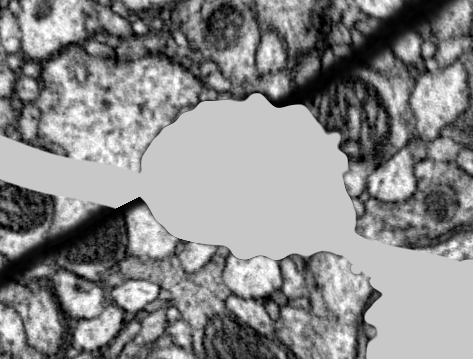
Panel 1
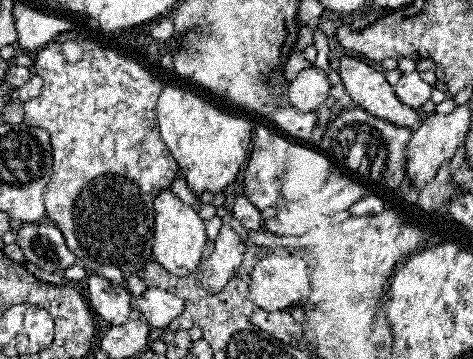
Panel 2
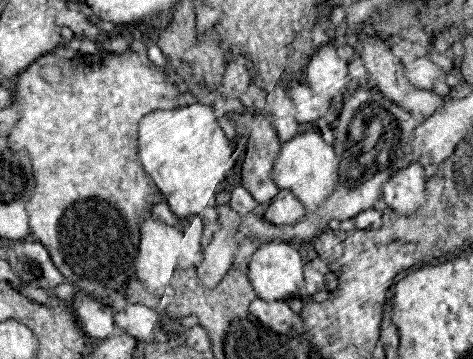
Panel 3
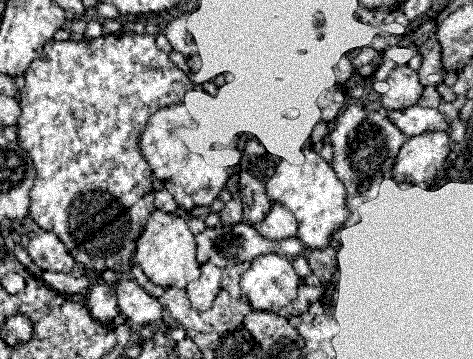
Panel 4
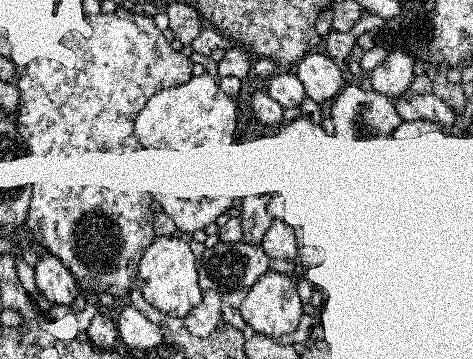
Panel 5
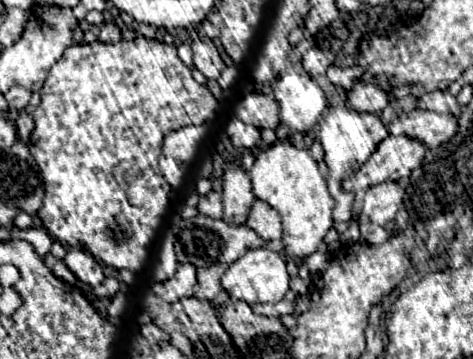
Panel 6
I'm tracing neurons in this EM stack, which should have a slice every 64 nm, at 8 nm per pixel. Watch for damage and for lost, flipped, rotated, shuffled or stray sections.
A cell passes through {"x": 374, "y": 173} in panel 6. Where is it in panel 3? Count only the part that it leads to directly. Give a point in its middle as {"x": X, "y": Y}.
{"x": 434, "y": 141}

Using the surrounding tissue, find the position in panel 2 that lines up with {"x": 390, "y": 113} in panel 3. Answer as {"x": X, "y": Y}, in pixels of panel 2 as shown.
{"x": 375, "y": 131}

